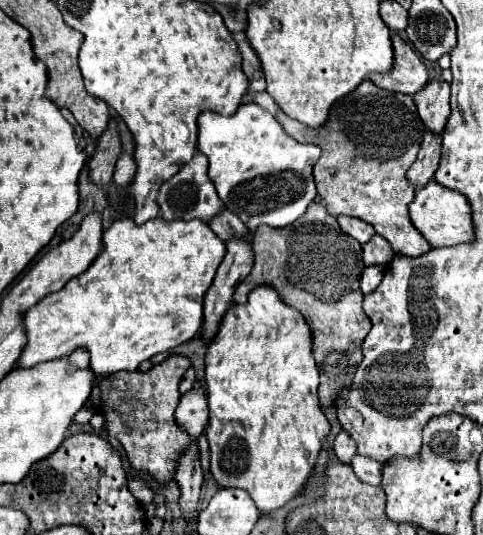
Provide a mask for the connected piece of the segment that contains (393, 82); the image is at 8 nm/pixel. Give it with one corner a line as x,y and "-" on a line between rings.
392,33
392,47
394,47
394,65
388,73
370,75
376,87
414,95
428,83
428,71
416,51
396,33

